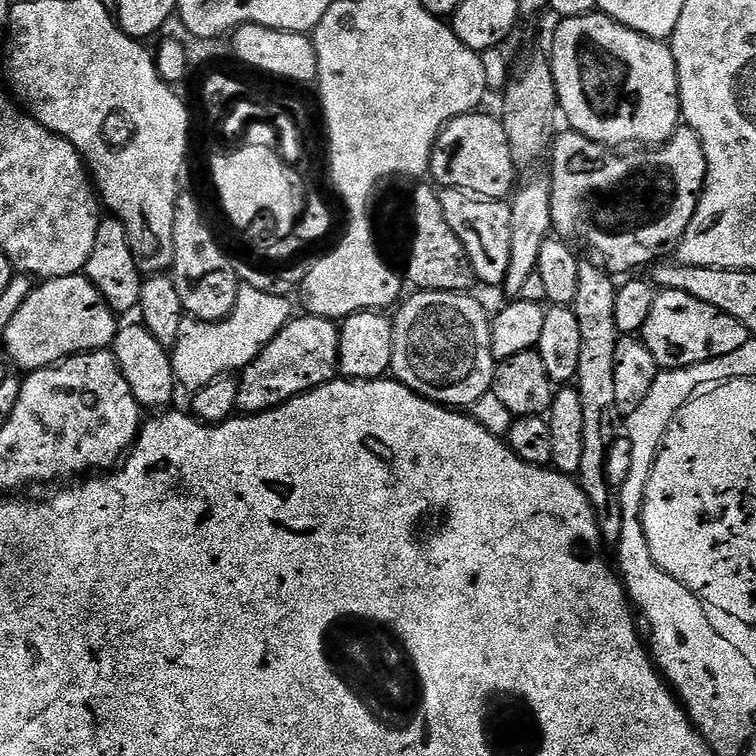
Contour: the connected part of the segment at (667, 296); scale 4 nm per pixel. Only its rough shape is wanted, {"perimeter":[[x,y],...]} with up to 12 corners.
{"perimeter":[[657,291],[642,333],[661,369],[746,346],[738,318]]}

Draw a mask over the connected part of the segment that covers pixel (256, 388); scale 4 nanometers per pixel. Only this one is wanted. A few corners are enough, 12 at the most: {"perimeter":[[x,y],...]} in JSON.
{"perimeter":[[297,315],[239,373],[269,412],[337,379],[337,321]]}

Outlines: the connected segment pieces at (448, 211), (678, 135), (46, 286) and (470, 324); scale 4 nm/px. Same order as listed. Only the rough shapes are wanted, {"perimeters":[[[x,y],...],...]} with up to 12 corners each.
{"perimeters":[[[440,188],[481,285],[503,285],[511,203]],[[698,134],[600,160],[550,149],[552,232],[612,274],[671,257],[708,173]],[[88,277],[37,283],[2,334],[21,373],[107,349],[117,313]],[[419,290],[392,320],[391,375],[471,409],[493,391],[489,313]]]}

